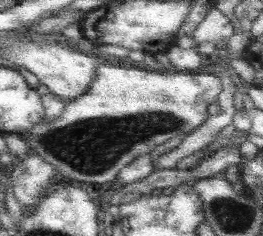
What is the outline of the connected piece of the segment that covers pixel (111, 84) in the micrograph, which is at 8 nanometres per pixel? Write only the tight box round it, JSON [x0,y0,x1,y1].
[17,61,223,183]

